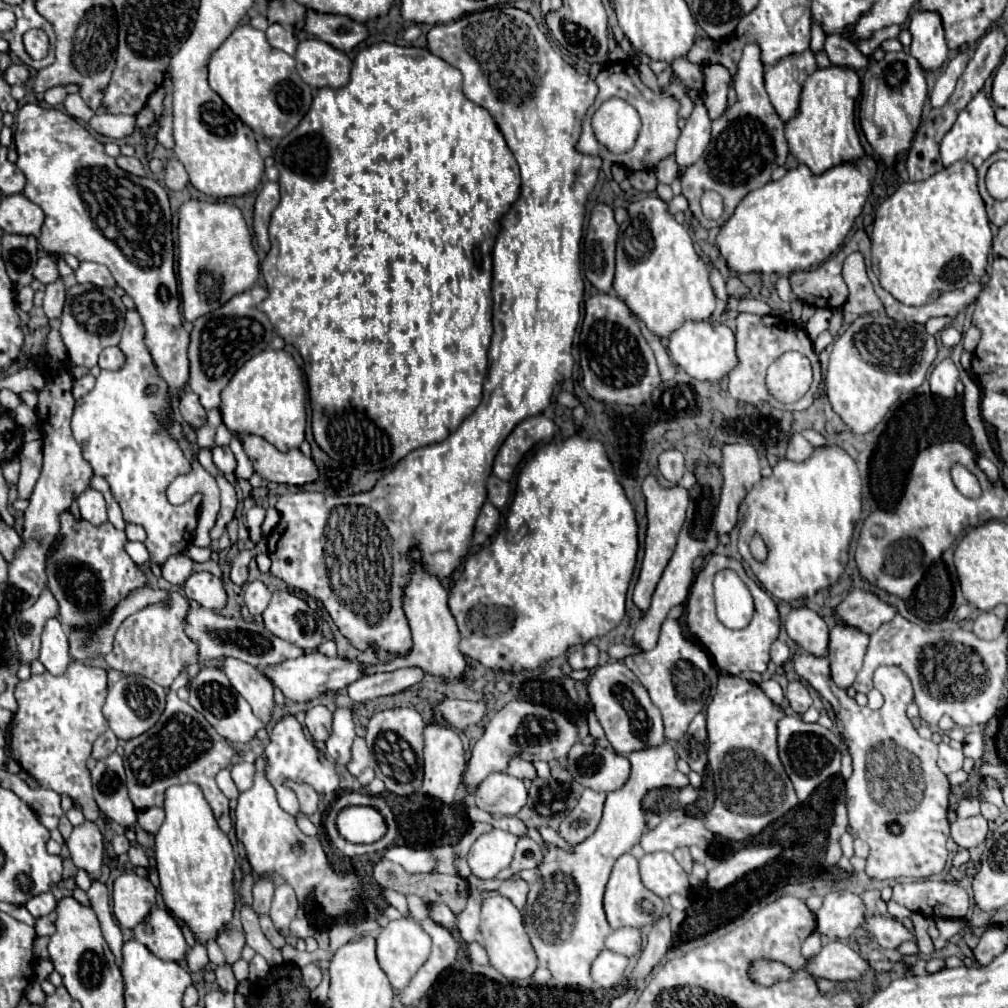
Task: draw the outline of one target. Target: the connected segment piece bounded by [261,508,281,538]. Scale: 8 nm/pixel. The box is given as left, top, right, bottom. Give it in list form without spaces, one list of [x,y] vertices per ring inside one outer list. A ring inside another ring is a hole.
[[[269,508],[269,510],[267,510],[267,516],[265,516],[263,524],[261,524],[261,530],[263,530],[263,538],[267,538],[267,536],[271,534],[271,530],[273,530],[273,528],[279,524],[279,520],[281,520],[279,512],[277,512],[275,508]]]

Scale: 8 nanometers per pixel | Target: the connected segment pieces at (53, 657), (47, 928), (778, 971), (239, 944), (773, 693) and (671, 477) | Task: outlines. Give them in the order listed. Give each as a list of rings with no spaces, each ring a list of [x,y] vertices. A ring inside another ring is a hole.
[[[49,618],[43,628],[43,634],[41,634],[39,662],[47,668],[47,672],[63,674],[63,670],[69,666],[71,660],[73,658],[69,654],[67,632],[63,630],[63,626],[57,618]]]
[[[41,916],[41,918],[35,918],[35,932],[37,932],[37,936],[51,936],[51,934],[55,932],[53,916]]]
[[[757,958],[751,962],[749,968],[749,978],[761,986],[773,986],[777,982],[785,982],[791,980],[791,976],[797,970],[793,970],[791,966],[779,962],[779,960],[767,960],[767,958]]]
[[[227,926],[227,928],[223,928],[219,932],[217,944],[221,946],[221,950],[225,954],[225,960],[233,964],[233,962],[237,962],[241,958],[241,950],[245,946],[245,938],[243,938],[243,932]]]
[[[763,680],[759,686],[771,698],[771,702],[775,706],[781,706],[781,702],[783,702],[783,690],[781,690],[779,682],[775,682],[775,680]]]
[[[669,448],[665,452],[659,454],[659,472],[665,480],[677,484],[685,472],[685,462],[683,462],[683,454],[677,448]]]

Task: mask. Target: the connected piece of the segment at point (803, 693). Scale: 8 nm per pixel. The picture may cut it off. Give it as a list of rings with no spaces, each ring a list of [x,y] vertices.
[[[793,680],[793,682],[789,682],[789,684],[787,684],[785,696],[787,696],[787,700],[789,700],[791,708],[793,708],[797,714],[803,714],[803,712],[811,706],[809,690],[807,690],[801,682],[797,682],[797,680]]]

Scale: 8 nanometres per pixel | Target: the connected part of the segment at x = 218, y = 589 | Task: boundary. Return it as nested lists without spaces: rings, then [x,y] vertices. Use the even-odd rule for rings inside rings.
[[[211,572],[191,574],[187,578],[183,590],[185,590],[185,596],[189,600],[193,600],[209,610],[221,610],[225,606],[225,600],[227,600],[223,582],[217,576],[213,576]]]

